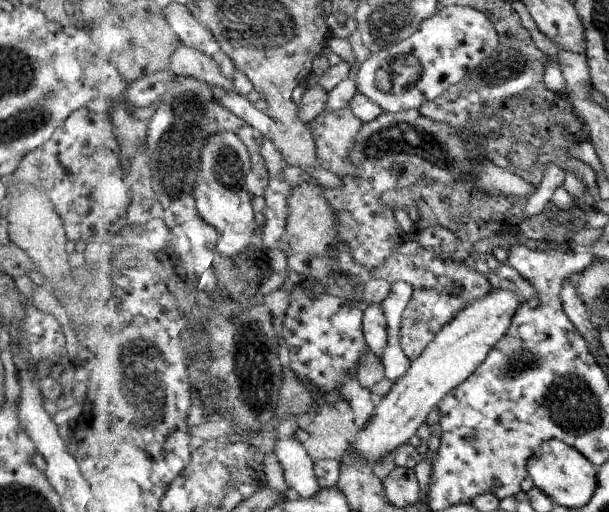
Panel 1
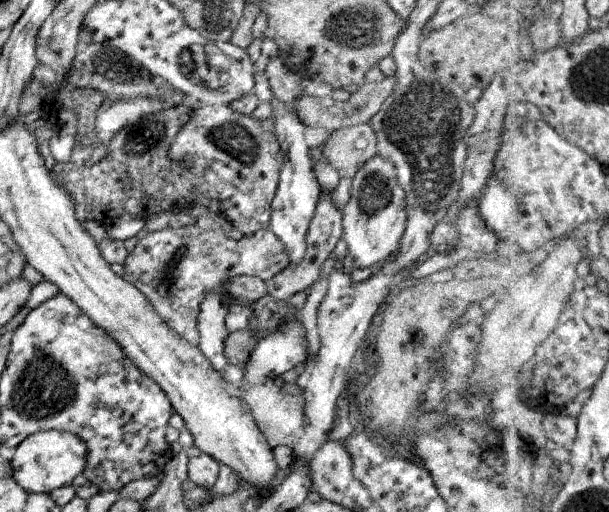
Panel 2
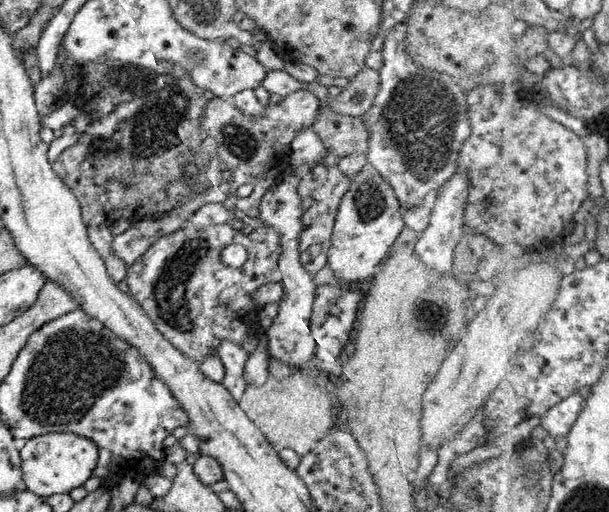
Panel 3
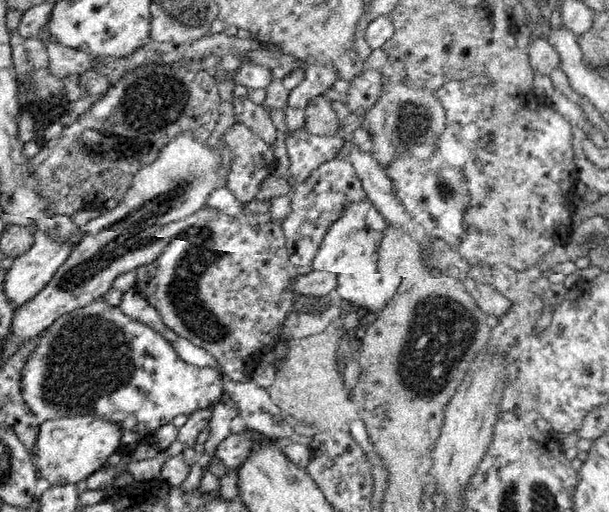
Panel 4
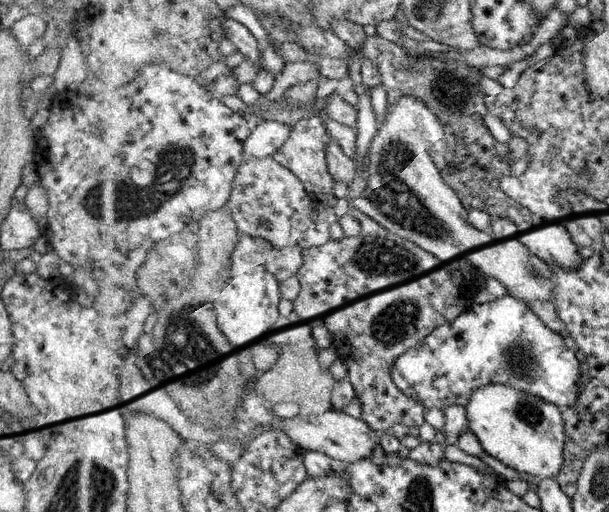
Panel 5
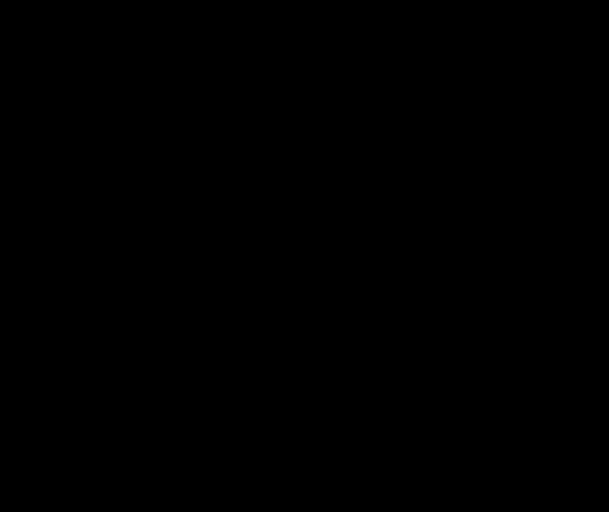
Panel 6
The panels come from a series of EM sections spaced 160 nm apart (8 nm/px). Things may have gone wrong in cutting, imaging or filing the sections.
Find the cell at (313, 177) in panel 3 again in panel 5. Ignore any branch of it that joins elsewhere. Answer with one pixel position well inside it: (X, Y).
(267, 202)

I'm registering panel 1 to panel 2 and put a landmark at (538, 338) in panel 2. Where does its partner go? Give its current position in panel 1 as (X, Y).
(74, 330)

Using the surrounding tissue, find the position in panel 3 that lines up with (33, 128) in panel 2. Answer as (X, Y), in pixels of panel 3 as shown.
(36, 135)

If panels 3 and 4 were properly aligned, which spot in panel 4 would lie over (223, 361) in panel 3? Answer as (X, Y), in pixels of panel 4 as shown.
(232, 355)

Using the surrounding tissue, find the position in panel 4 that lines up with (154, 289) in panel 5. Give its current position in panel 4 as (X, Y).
(478, 290)

